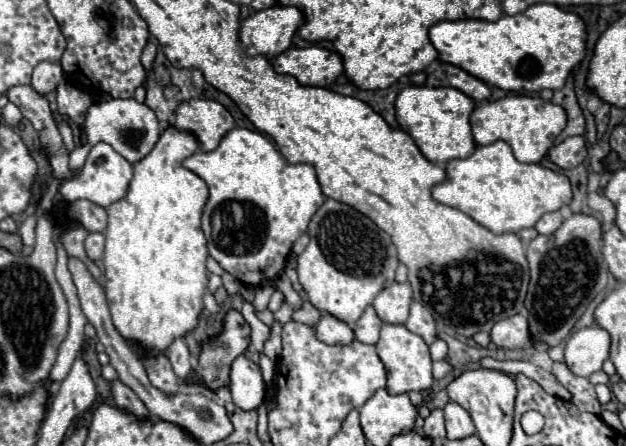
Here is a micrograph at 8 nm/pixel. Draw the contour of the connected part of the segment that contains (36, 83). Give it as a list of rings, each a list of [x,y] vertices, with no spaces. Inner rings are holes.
[[[41,62],[35,66],[33,76],[31,76],[31,86],[35,88],[35,92],[49,94],[57,88],[57,84],[63,80],[63,72],[59,64],[51,64],[51,62]]]

